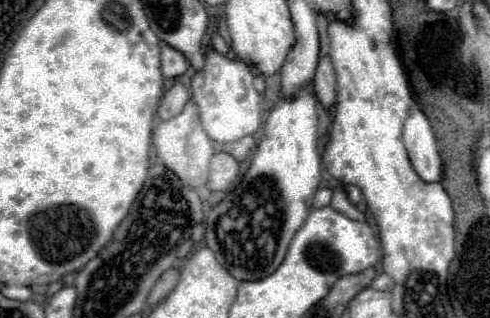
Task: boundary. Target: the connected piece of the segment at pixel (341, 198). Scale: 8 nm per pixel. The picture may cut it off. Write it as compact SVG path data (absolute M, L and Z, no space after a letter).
M336 188L334 190L334 196L332 196L332 204L330 204L334 210L338 210L340 214L346 214L348 218L354 218L354 220L364 220L364 214L358 212L358 208L348 200L346 192L342 188Z

